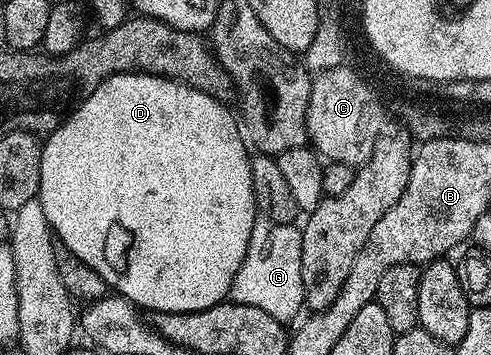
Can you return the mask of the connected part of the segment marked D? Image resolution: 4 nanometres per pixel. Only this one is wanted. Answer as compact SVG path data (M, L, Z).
M115 75L110 77L102 85L98 85L98 89L94 89L94 93L90 93L90 97L86 97L84 102L43 140L42 146L42 169L40 170L40 194L38 196L42 209L46 213L46 221L52 226L55 238L61 244L74 252L82 261L86 261L86 265L90 265L90 269L94 269L94 273L98 273L98 277L102 277L102 281L106 281L106 285L115 294L128 299L131 303L136 304L137 308L144 307L151 313L159 313L161 311L169 311L170 313L186 313L187 311L201 311L202 309L210 309L215 303L223 303L229 298L232 290L232 282L238 273L238 269L242 265L242 261L246 257L246 249L250 241L250 233L254 229L254 225L258 221L258 212L256 210L256 202L254 201L254 185L250 185L250 158L249 148L246 146L245 140L242 138L241 128L238 126L238 119L235 114L232 115L227 111L225 104L219 99L210 97L206 93L202 93L198 89L190 89L181 83L175 83L172 79L163 79L157 75Z

